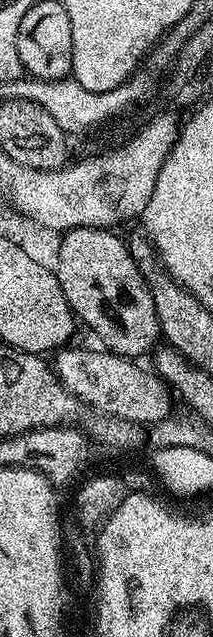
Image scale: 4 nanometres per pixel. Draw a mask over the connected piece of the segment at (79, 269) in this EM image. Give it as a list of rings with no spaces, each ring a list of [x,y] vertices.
[[[77,227],[61,236],[56,274],[60,289],[74,310],[94,330],[105,350],[137,360],[159,346],[162,330],[156,317],[150,286],[132,257],[127,240],[104,227]]]

